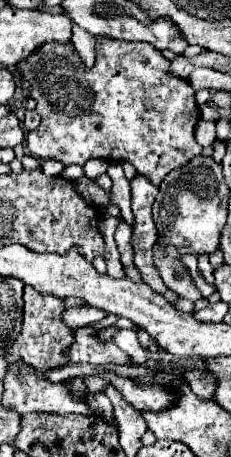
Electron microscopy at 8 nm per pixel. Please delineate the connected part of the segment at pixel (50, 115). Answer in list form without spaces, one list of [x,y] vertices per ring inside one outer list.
[[[96,39],[96,65],[88,69],[72,43],[48,41],[16,67],[22,79],[30,83],[30,97],[36,101],[36,113],[42,117],[40,127],[26,137],[28,151],[34,157],[60,159],[64,165],[84,165],[90,157],[130,161],[140,175],[146,175],[154,185],[160,185],[172,169],[182,167],[202,151],[194,139],[196,119],[200,117],[194,89],[186,79],[170,73],[170,61],[152,45]]]

